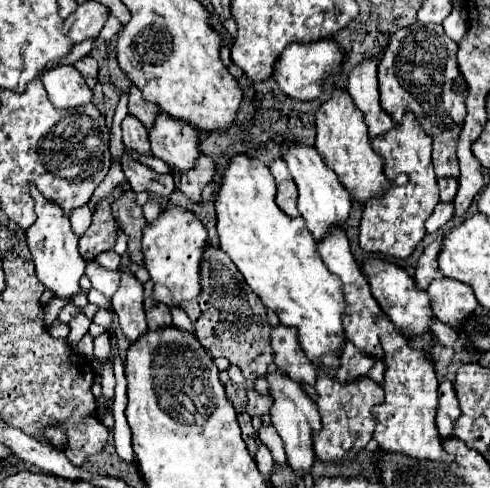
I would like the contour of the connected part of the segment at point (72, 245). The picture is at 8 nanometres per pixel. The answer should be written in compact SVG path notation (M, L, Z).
M30 184L30 194L34 198L36 222L26 230L26 236L28 236L28 246L32 252L36 276L48 290L54 290L58 298L72 298L80 290L78 280L84 276L86 270L86 262L78 252L78 236L72 232L70 220L62 212L62 208L58 208L58 204L46 200L38 192L38 188L34 188L34 184Z

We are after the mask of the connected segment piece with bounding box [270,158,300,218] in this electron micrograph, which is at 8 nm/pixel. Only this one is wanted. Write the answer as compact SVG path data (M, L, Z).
M282 158L274 160L270 164L270 170L274 174L274 180L276 180L276 186L278 186L278 192L276 192L276 204L292 218L300 216L298 208L296 208L296 200L298 200L298 188L286 168L286 162Z

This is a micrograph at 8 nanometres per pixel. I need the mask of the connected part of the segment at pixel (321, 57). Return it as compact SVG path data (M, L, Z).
M314 40L310 44L302 44L302 42L294 42L290 44L282 56L278 56L276 64L274 64L274 72L272 78L276 80L276 84L280 86L280 90L286 96L292 96L296 100L314 100L322 94L322 82L326 80L326 76L330 76L332 72L336 72L342 66L344 60L344 52L342 48L338 48L332 40Z

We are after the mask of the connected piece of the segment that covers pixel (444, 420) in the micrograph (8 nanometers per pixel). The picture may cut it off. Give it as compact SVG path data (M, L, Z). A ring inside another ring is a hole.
M442 380L438 390L438 416L436 416L438 432L442 438L448 438L454 434L454 420L458 416L460 416L460 406L456 400L454 386L450 380Z

